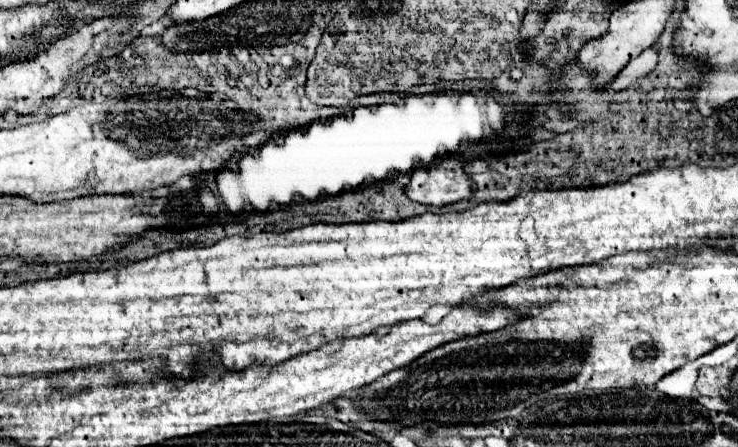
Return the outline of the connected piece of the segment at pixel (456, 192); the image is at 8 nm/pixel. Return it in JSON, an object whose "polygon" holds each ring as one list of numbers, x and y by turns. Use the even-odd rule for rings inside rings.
{"polygon":[[453,157,413,171,411,183,405,187,411,201,423,205,451,205,473,195,473,181,461,161]]}

